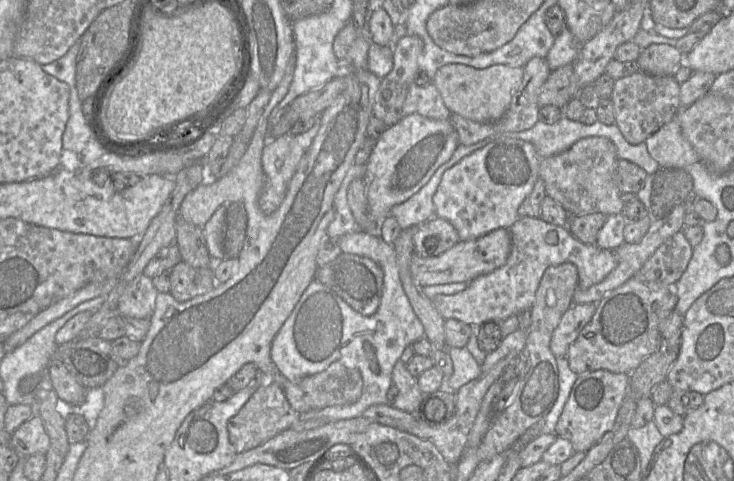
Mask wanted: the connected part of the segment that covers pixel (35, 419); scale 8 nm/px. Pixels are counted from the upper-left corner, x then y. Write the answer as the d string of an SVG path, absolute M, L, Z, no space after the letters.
M36 413L11 434L10 442L20 457L33 454L46 455L51 447L51 440L45 431L43 420Z

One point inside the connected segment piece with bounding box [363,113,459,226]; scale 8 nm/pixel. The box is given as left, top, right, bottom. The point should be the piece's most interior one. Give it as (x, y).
(404, 158)

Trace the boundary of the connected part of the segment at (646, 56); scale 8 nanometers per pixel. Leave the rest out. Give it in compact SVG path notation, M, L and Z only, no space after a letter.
M652 44L642 49L636 60L640 71L652 75L671 75L684 63L684 55L669 44Z

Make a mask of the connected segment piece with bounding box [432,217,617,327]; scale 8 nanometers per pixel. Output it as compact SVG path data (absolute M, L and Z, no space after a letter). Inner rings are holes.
M519 217L509 232L511 250L504 265L474 278L463 291L453 295L440 294L432 299L434 307L445 320L456 319L479 327L485 322L503 321L523 310L529 310L540 280L550 266L574 264L578 271L578 287L587 289L601 282L617 265L614 251L602 249L596 244L584 244L571 234L567 226L557 226L540 217ZM550 231L558 234L555 245L545 242L545 236Z

